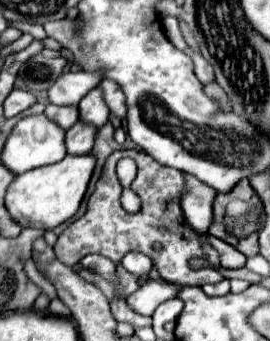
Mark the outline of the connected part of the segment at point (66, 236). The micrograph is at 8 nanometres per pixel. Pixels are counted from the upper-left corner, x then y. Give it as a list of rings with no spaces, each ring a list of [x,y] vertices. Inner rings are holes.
[[[117,150],[113,152],[101,172],[101,178],[95,184],[95,190],[87,202],[87,212],[69,224],[57,238],[53,250],[59,262],[65,266],[75,266],[83,256],[87,254],[101,254],[111,258],[113,262],[121,262],[121,258],[131,252],[143,252],[151,254],[155,260],[155,266],[161,274],[163,280],[181,284],[181,286],[203,286],[203,284],[215,284],[221,282],[223,276],[217,270],[205,268],[205,270],[191,270],[189,268],[189,258],[193,256],[203,256],[201,250],[201,238],[199,234],[185,222],[183,210],[179,206],[181,202],[181,192],[183,192],[183,176],[179,170],[163,166],[155,162],[149,154],[143,150]],[[129,156],[137,162],[137,176],[131,184],[131,190],[141,198],[141,210],[135,214],[129,214],[121,206],[121,184],[115,174],[115,164],[119,158]],[[161,242],[163,250],[153,252],[151,244]]]

